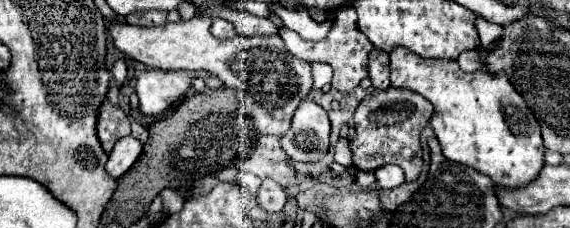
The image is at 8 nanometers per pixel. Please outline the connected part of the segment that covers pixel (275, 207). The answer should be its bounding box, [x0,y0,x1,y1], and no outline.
[257,179,287,211]

